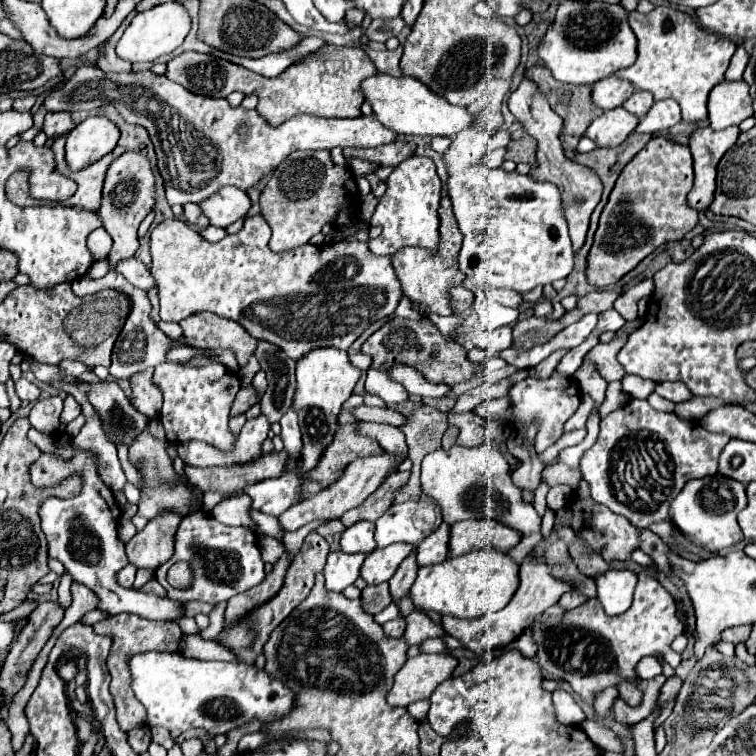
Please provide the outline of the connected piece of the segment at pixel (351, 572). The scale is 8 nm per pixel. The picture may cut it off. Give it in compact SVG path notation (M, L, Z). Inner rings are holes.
M334 551L328 555L328 563L324 567L326 577L326 589L328 591L344 591L348 585L352 585L358 579L358 571L362 567L364 555L362 553L342 553Z

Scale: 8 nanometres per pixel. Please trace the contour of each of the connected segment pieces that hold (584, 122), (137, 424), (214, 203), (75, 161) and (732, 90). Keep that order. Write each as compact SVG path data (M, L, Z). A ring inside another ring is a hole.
M542 65L528 67L526 77L534 79L534 83L538 83L538 89L548 99L552 109L564 119L564 129L562 129L564 135L582 137L586 133L588 125L592 123L592 119L596 119L602 113L602 109L598 109L592 103L592 99L590 99L592 89L588 85L558 83L550 75L550 71Z
M98 381L88 385L88 401L98 411L102 429L110 443L130 447L130 443L134 443L134 439L148 429L146 415L132 407L114 381Z
M222 187L210 195L210 199L204 199L204 203L198 205L212 225L228 227L248 213L250 197L238 187Z
M88 117L66 135L66 163L80 171L110 153L118 143L118 127L106 117Z
M722 81L708 95L708 119L712 129L740 125L752 117L752 99L746 81Z

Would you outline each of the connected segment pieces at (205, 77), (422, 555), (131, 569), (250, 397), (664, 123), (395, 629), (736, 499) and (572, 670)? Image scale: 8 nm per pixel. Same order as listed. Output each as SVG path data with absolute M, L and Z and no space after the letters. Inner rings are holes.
M324 45L316 51L314 57L304 59L300 63L292 63L278 77L262 77L258 73L248 71L242 65L230 63L226 59L218 59L208 53L184 51L168 61L166 77L184 85L188 91L204 97L228 97L232 91L240 91L244 95L256 95L258 107L256 111L272 125L282 125L294 115L316 115L316 117L358 117L360 105L364 103L364 95L360 91L360 81L374 75L376 67L366 57L366 53L358 47L336 47Z
M442 523L434 533L430 533L418 547L418 565L436 565L448 557L448 535L450 525Z
M126 565L122 571L118 571L116 579L118 579L118 583L120 583L122 587L132 587L134 575L136 575L136 567L134 567L134 565Z
M248 387L248 389L240 389L234 403L232 403L232 409L230 409L230 415L240 415L240 413L246 413L248 407L252 407L256 403L256 391L254 387Z
M664 99L652 105L652 109L648 111L646 117L640 119L636 133L650 133L656 135L660 131L670 129L672 125L676 125L680 121L680 107L674 99Z
M394 619L394 621L388 621L388 623L384 623L382 625L382 629L384 629L384 635L386 637L402 637L402 633L404 633L404 621L402 619Z
M718 473L714 477L710 475L710 479L694 479L694 483L686 483L682 495L678 495L678 499L674 499L670 507L670 519L674 527L690 543L710 553L718 553L744 539L736 523L736 517L744 507L746 507L746 487L732 479L732 489L730 489L730 481Z
M638 575L638 593L634 595L632 607L622 615L606 615L598 599L588 599L580 607L568 611L564 617L540 615L536 617L532 629L538 643L538 665L544 675L552 679L564 679L570 687L592 707L596 695L612 685L618 685L622 699L628 705L638 705L642 693L636 689L636 663L646 655L662 653L666 663L676 669L680 665L680 655L670 649L674 641L672 635L682 635L684 625L676 617L676 607L672 595L652 577ZM658 635L658 643L654 637Z

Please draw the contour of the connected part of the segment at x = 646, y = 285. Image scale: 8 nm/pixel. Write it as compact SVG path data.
M644 279L642 283L630 287L624 295L620 295L620 297L616 299L616 303L614 303L614 309L616 309L618 313L622 313L622 317L624 317L626 321L632 321L632 319L638 317L638 307L636 307L636 303L638 303L642 297L648 297L652 291L654 291L654 281L652 281L652 279Z

